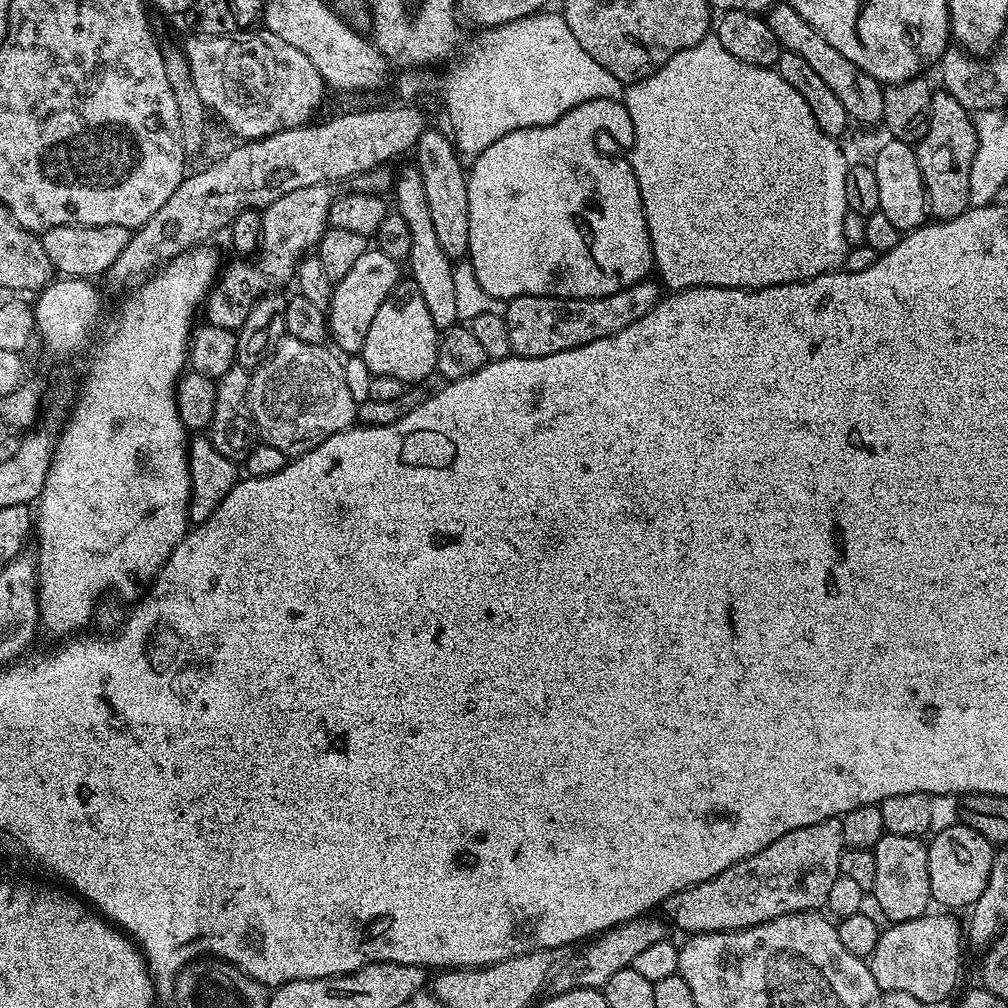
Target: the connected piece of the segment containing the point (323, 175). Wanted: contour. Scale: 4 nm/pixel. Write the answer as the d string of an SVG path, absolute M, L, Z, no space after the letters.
M395 102L389 108L368 108L365 112L344 112L341 116L336 116L333 120L324 120L319 124L319 122L313 122L303 128L291 128L290 130L282 130L281 132L275 132L270 134L266 138L261 140L246 140L237 143L237 148L232 148L228 153L225 154L221 160L216 160L213 162L209 168L204 168L201 172L196 172L193 174L185 175L184 180L178 186L178 190L174 190L174 194L170 194L170 198L166 198L166 202L162 207L159 208L152 215L151 218L145 222L141 228L135 229L129 235L128 241L126 242L126 250L122 250L122 254L118 254L118 259L114 261L114 266L110 266L110 270L106 273L106 281L113 288L114 291L123 293L125 290L135 290L156 271L157 268L164 267L165 264L171 262L174 258L178 258L183 254L183 252L188 252L190 249L197 246L203 245L205 242L211 238L215 232L220 232L231 225L232 219L237 216L244 208L254 208L257 210L263 210L270 206L270 202L278 202L278 198L282 198L282 194L291 194L294 190L302 190L306 186L318 186L319 184L326 184L329 186L335 185L335 180L348 180L351 181L353 178L360 176L364 172L371 172L374 168L379 168L381 166L387 165L389 162L387 160L392 160L395 156L400 156L403 152L411 153L415 149L416 143L419 140L419 136L426 129L426 123L424 123L424 116L419 112L418 109L412 108L411 103L408 102Z

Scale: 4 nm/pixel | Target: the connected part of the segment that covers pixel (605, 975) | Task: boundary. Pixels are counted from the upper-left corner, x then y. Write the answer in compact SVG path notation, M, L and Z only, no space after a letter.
M652 914L637 916L635 920L627 920L625 924L609 928L599 936L589 939L579 949L581 952L577 956L569 955L557 967L550 981L551 987L556 992L569 992L575 988L603 989L604 984L610 982L611 976L618 974L618 970L632 967L634 958L638 958L638 954L642 954L642 950L654 946L654 942L662 942L666 939L665 921L663 919L655 920L654 917L655 915Z

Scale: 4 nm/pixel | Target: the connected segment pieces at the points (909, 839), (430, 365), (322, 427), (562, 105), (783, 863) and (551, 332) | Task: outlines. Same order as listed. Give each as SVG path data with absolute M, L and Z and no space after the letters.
M885 832L874 849L874 866L876 867L874 897L876 896L876 904L880 907L879 915L881 917L884 915L885 921L894 924L906 922L929 911L933 898L930 894L928 845L921 837Z
M410 278L401 279L398 287L382 302L378 318L366 334L363 358L372 376L398 378L406 386L416 386L436 372L438 330L426 310L426 302Z
M285 335L274 351L260 365L251 369L248 404L255 424L255 435L263 443L282 450L286 457L299 458L314 450L314 446L322 446L326 438L357 423L358 396L352 393L353 385L346 378L344 364L339 358L341 359L331 347L324 344L298 342L298 338Z
M541 10L535 12L533 16L526 18L518 18L513 24L499 24L496 28L486 28L479 33L480 41L469 50L464 56L464 64L456 64L448 72L448 77L443 77L442 92L444 88L444 106L442 112L450 116L453 131L451 139L455 143L455 148L459 155L465 161L471 162L482 154L482 150L486 150L486 146L494 146L494 142L498 142L498 138L502 138L506 134L510 134L519 128L537 128L538 126L546 126L550 122L554 122L558 118L562 118L562 114L566 114L574 106L578 106L582 102L590 102L591 100L615 100L621 94L622 85L618 78L614 78L614 74L610 74L610 70L606 70L606 66L602 66L598 62L594 62L594 58L590 58L590 54L586 54L586 50L582 50L582 45L574 39L574 34L570 30L570 26L566 26L563 15L559 11Z
M839 818L814 822L814 826L802 826L790 830L790 834L780 834L766 850L758 850L750 858L722 870L714 878L706 882L698 882L686 890L674 893L666 898L662 912L669 921L673 920L684 934L698 932L736 932L739 928L758 926L762 922L770 922L782 914L795 912L814 912L823 909L830 898L830 886L840 875L840 859L845 850L842 838L842 822Z
M649 278L626 290L618 290L618 294L593 300L567 300L561 296L519 296L507 301L508 309L503 317L510 334L512 352L526 358L542 358L562 350L586 346L590 342L598 342L598 338L610 338L610 334L626 330L626 326L636 324L638 318L650 314L652 307L661 298L661 285Z

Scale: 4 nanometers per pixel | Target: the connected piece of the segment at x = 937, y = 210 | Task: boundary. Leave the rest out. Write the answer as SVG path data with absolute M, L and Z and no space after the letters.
M933 91L930 126L915 149L922 170L924 193L928 196L928 210L937 221L954 218L970 207L970 166L974 166L978 146L972 117L973 113L948 92Z

